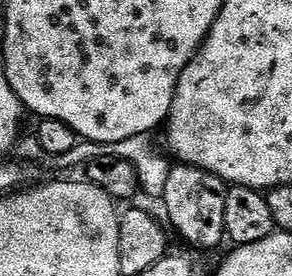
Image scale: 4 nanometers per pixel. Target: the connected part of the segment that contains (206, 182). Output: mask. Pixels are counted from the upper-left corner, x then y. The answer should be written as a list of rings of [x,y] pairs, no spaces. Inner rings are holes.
[[[175,164],[160,198],[161,204],[166,204],[166,217],[171,225],[169,228],[174,228],[194,249],[216,248],[226,237],[224,203],[227,188],[227,182],[221,181],[215,173],[197,169],[194,165]]]

